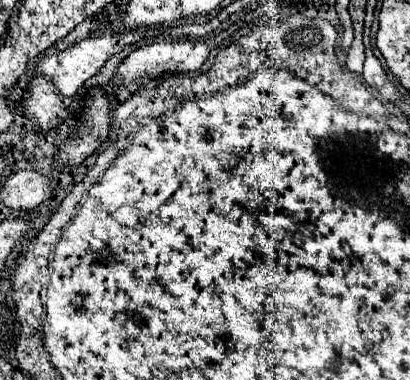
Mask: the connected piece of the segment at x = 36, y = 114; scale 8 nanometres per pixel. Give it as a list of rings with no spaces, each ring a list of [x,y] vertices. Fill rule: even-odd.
[[[34,77],[32,83],[30,83],[30,89],[28,93],[24,95],[22,99],[22,111],[24,111],[24,117],[28,117],[34,125],[34,131],[50,131],[52,127],[60,125],[62,119],[68,117],[68,111],[66,111],[66,103],[64,103],[64,97],[60,97],[54,89],[52,89],[52,83],[44,77]]]

